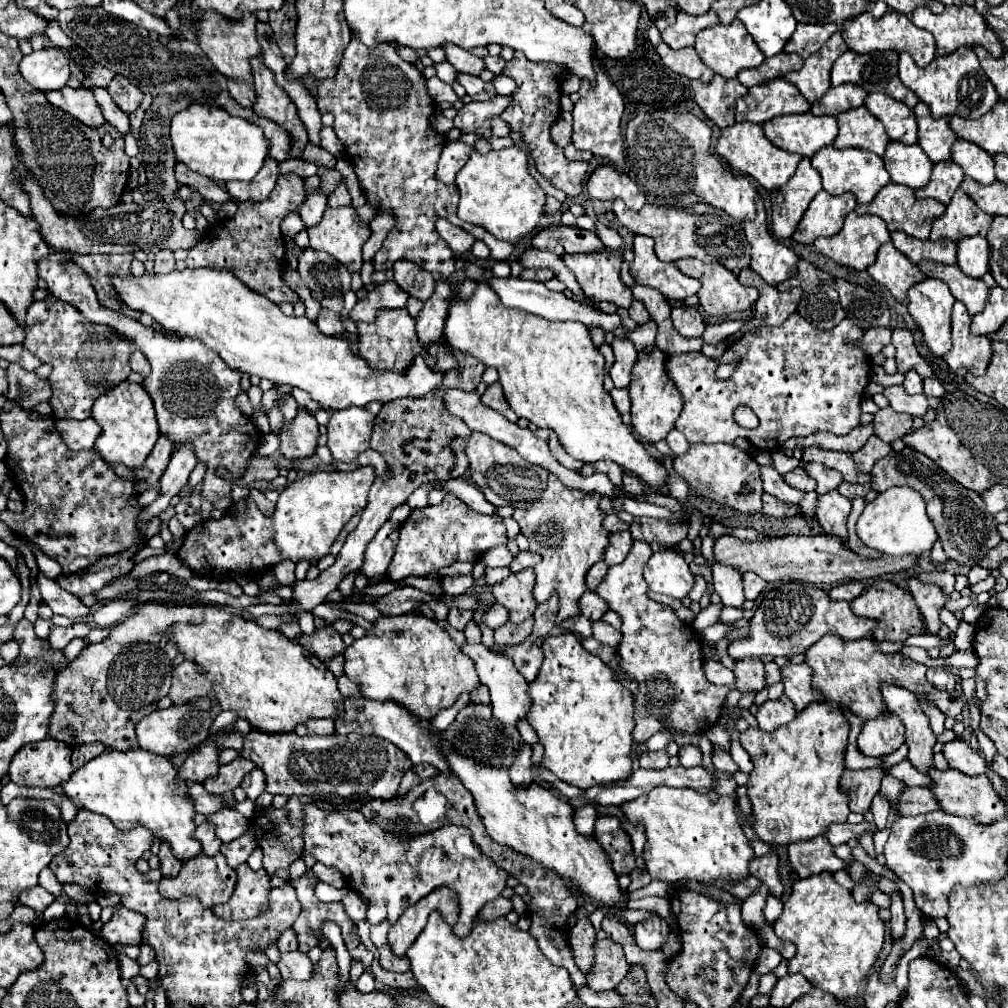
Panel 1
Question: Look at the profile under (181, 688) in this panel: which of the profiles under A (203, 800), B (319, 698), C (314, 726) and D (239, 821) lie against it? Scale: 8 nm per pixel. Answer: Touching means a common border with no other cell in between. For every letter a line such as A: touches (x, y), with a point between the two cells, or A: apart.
A: apart
B: touches (201, 673)
C: apart
D: apart

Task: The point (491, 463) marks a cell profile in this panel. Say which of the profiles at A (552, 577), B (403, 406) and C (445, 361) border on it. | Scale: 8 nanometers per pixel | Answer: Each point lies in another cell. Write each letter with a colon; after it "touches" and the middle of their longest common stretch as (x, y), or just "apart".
A: touches (534, 502)
B: touches (466, 453)
C: apart

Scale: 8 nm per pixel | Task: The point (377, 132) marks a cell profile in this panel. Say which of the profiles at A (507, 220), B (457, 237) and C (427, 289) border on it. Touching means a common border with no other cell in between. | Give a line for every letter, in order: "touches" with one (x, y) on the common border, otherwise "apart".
A: touches (496, 237)
B: touches (453, 224)
C: touches (414, 263)

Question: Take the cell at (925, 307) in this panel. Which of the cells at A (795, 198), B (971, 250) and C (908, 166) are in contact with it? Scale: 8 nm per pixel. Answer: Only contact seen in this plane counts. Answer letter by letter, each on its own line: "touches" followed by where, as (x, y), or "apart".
A: apart
B: apart
C: apart

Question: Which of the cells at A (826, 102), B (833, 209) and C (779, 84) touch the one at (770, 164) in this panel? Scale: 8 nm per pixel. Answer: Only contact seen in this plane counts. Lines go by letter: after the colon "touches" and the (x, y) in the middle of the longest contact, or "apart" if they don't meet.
A: apart
B: apart
C: touches (749, 121)

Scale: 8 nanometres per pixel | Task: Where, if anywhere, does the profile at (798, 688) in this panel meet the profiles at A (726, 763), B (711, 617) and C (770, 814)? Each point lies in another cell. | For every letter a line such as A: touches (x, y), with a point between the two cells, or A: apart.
A: apart
B: apart
C: touches (812, 703)

